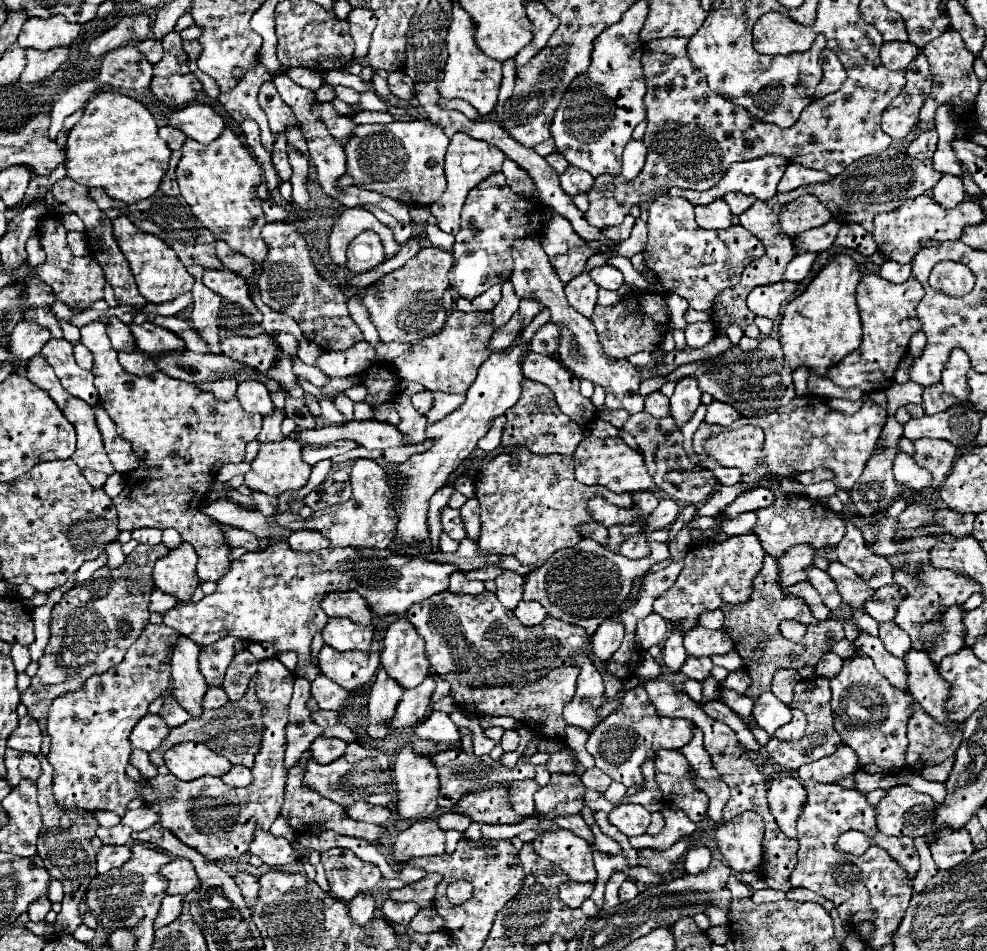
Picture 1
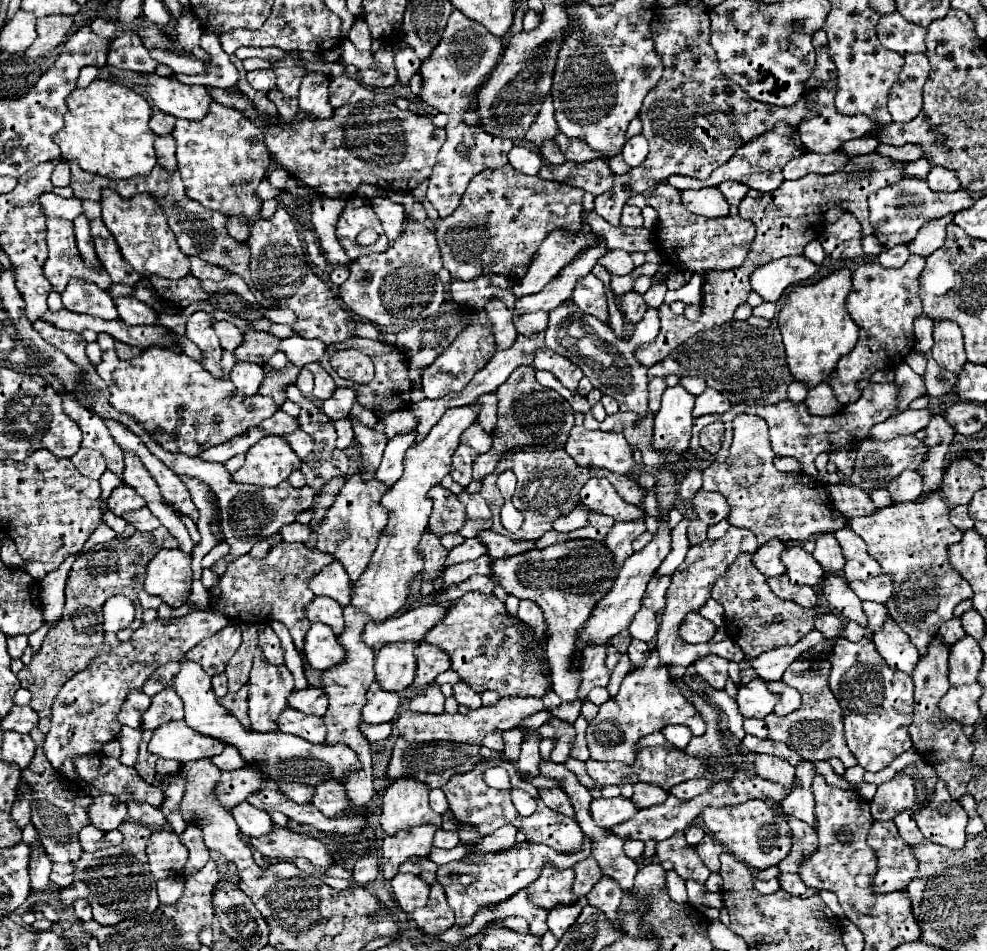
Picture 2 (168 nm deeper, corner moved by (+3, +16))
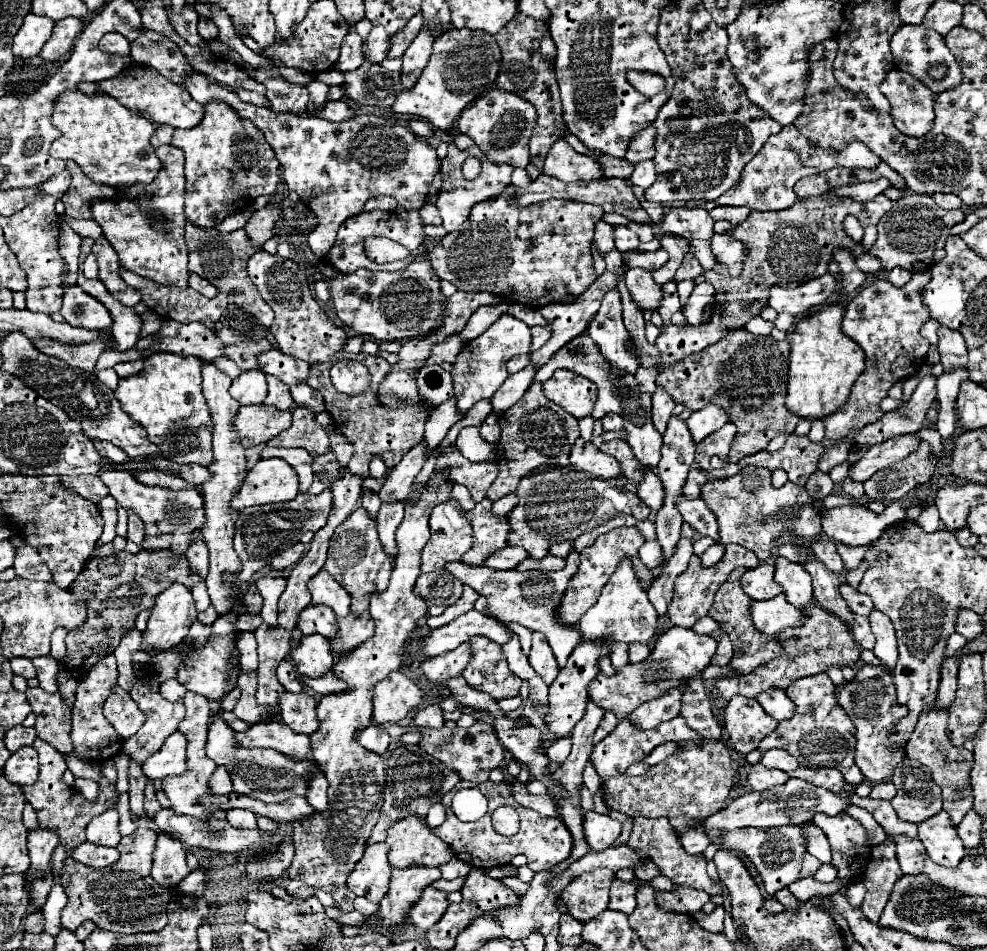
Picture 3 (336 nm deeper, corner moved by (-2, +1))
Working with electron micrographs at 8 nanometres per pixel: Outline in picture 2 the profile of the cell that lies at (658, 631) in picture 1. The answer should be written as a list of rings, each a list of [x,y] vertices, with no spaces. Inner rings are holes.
[[[652,576],[646,588],[646,594],[642,598],[642,606],[654,608],[656,612],[660,612],[664,608],[664,596],[668,586],[670,586],[670,576]]]

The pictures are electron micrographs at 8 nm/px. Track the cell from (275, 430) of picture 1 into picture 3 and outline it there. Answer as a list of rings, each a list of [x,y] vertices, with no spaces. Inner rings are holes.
[[[267,375],[267,385],[269,385],[269,393],[267,393],[265,403],[279,411],[291,411],[295,401],[289,393],[289,387],[281,379],[275,379],[273,375]]]

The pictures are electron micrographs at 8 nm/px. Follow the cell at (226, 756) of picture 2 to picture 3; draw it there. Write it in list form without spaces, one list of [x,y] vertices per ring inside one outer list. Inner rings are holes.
[[[217,767],[217,771],[213,773],[211,777],[211,783],[209,783],[211,791],[215,795],[223,795],[223,793],[231,793],[233,787],[231,787],[231,777],[229,777],[229,771],[225,767]]]

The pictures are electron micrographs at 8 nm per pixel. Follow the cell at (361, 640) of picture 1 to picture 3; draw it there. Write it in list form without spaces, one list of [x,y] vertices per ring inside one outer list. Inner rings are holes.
[[[309,605],[303,609],[297,619],[297,627],[303,631],[303,635],[319,633],[325,637],[335,637],[335,631],[339,631],[335,613],[325,605]]]

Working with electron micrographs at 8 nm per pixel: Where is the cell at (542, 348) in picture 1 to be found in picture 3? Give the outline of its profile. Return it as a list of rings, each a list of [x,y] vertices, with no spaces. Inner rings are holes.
[[[503,313],[485,333],[475,337],[473,341],[465,343],[463,351],[457,353],[457,359],[451,367],[451,377],[453,377],[453,389],[455,389],[455,401],[459,411],[469,411],[477,401],[489,399],[501,383],[507,379],[507,367],[505,363],[521,353],[529,353],[531,349],[531,333],[529,327],[515,319],[509,313]]]

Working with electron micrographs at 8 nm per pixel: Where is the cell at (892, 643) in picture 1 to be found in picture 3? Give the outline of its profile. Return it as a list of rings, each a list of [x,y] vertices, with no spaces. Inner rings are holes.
[[[855,617],[855,625],[851,627],[851,633],[863,649],[873,649],[875,647],[875,635],[871,633],[871,625],[869,625],[867,617]]]

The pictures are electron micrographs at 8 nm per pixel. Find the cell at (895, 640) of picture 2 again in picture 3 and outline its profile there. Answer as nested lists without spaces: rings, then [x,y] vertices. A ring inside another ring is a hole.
[[[873,611],[869,615],[869,621],[871,621],[871,631],[875,633],[877,639],[873,653],[883,665],[893,669],[897,663],[897,637],[895,637],[893,623],[881,611]]]

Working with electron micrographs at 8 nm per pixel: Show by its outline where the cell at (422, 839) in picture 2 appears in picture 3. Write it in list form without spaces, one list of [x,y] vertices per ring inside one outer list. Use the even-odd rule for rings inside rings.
[[[393,867],[393,877],[387,895],[379,903],[379,919],[383,927],[401,925],[409,913],[409,907],[419,901],[421,891],[433,881],[441,879],[437,867]]]

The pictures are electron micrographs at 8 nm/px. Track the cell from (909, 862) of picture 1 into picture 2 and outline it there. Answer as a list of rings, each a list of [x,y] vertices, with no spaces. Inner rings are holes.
[[[892,820],[874,822],[868,832],[868,846],[878,858],[878,870],[872,880],[874,894],[904,890],[918,870],[918,864],[908,844],[898,836],[896,824]]]

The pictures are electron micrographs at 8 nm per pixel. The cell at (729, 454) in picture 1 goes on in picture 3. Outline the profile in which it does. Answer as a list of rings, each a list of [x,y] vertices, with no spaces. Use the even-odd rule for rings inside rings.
[[[749,465],[739,471],[739,475],[707,481],[701,489],[701,497],[717,515],[721,535],[719,541],[725,545],[739,543],[745,549],[755,551],[755,555],[763,563],[771,561],[773,543],[783,533],[791,533],[799,543],[821,537],[821,511],[815,507],[815,499],[807,493],[805,487],[799,487],[795,483],[785,483],[783,487],[775,489],[771,485],[771,471],[767,471],[765,467]],[[783,509],[791,509],[793,515],[789,519],[779,517],[779,511]]]

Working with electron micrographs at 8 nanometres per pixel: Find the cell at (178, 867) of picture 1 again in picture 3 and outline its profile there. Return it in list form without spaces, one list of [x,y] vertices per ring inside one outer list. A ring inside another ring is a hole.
[[[159,833],[157,839],[157,849],[153,853],[153,867],[151,867],[151,877],[163,887],[177,887],[187,875],[189,867],[185,861],[185,847],[181,841]]]

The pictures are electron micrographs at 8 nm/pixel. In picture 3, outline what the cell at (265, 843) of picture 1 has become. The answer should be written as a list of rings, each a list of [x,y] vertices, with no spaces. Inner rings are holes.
[[[229,809],[227,821],[235,829],[257,829],[257,817],[245,809]]]

